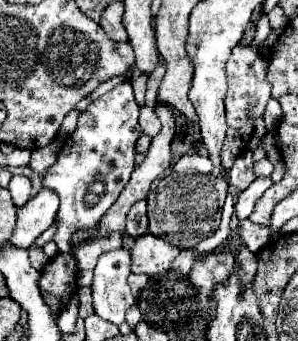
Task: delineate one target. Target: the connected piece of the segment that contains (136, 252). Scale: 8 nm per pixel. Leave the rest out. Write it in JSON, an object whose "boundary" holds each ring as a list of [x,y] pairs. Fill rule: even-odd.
{"boundary":[[[146,233],[140,239],[136,239],[130,249],[132,273],[144,273],[148,277],[166,273],[178,253],[180,253],[178,247]]]}

